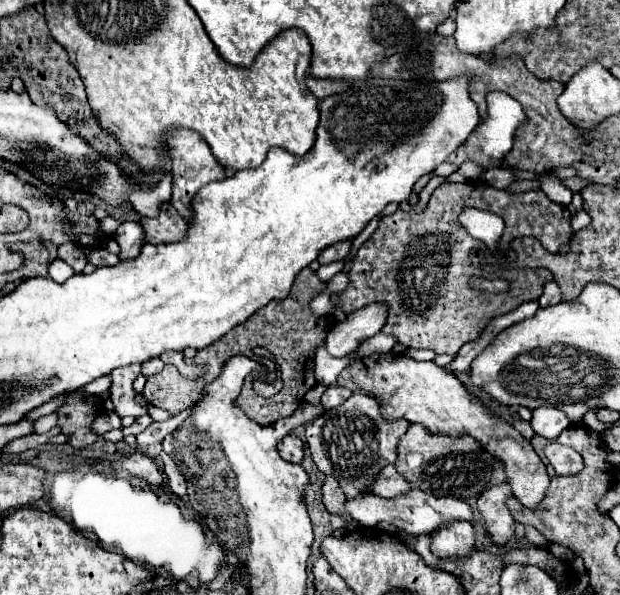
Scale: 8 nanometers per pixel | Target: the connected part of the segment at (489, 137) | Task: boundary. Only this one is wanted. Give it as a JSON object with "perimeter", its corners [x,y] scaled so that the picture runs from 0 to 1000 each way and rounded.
{"perimeter":[[[803,153],[787,156],[784,170],[787,170],[787,197],[781,203],[774,203],[768,220],[755,230],[752,244],[723,264],[723,271],[729,271],[732,277],[745,277],[748,271],[768,271],[781,281],[800,281],[800,277],[806,277],[813,261],[826,250],[829,224],[842,210],[842,203],[848,203],[842,176],[835,170],[829,170],[823,160],[803,156]]]}

